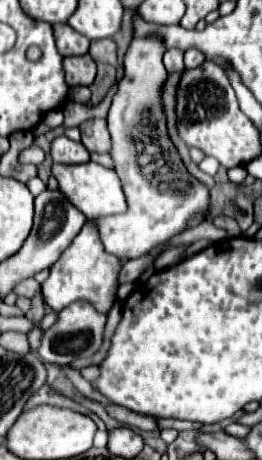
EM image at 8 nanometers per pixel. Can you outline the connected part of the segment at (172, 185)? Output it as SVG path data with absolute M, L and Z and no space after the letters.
M157 33L135 37L131 41L125 55L125 75L119 81L107 115L113 141L111 157L123 183L129 209L123 215L97 219L95 225L103 247L121 259L137 259L145 255L155 245L181 233L195 211L209 207L209 189L185 171L165 131L165 117L159 101L161 85L167 79L163 53L163 37Z

